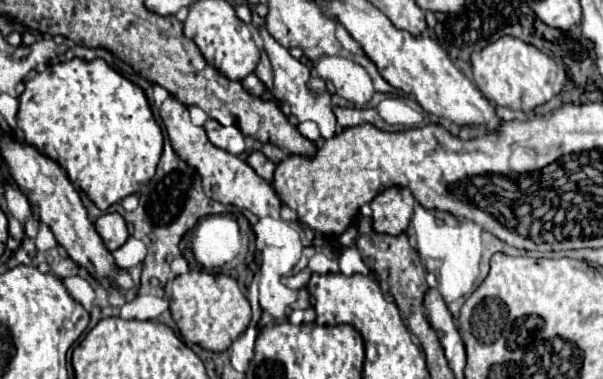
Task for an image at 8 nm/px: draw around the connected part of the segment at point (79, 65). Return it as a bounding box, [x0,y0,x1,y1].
[17,58,163,210]

